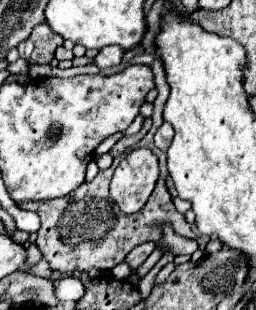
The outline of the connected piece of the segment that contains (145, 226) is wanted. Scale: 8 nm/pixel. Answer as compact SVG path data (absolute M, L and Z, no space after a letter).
M155 56L155 62L151 64L153 74L155 74L155 88L157 88L157 98L153 102L153 128L149 130L149 134L141 140L139 148L153 148L153 152L159 156L159 166L161 166L161 176L157 180L157 186L149 197L147 204L134 214L125 214L119 210L119 206L113 204L113 200L109 200L109 182L113 176L115 166L119 165L119 158L113 161L113 166L107 170L99 170L99 174L91 180L91 182L83 182L79 190L75 190L73 194L65 196L65 198L55 198L55 200L43 200L43 202L17 202L19 208L25 210L33 210L41 216L41 230L37 236L37 246L43 254L43 258L49 262L49 266L53 270L71 274L71 272L89 272L91 268L109 272L113 270L119 262L125 260L125 256L139 244L143 242L159 242L162 238L162 221L173 224L175 234L183 236L183 238L195 238L191 224L187 224L185 216L181 212L177 212L177 208L173 206L171 194L165 186L165 178L167 178L167 154L157 150L153 144L153 134L157 132L157 128L163 124L163 106L169 98L169 84L165 80L165 70L161 60Z

